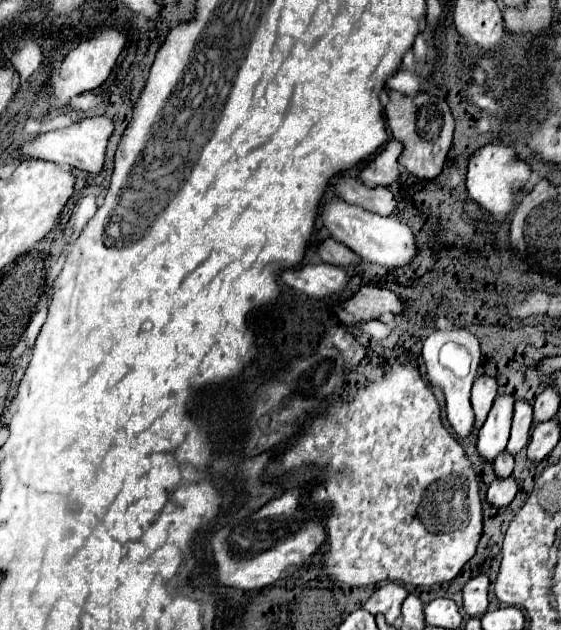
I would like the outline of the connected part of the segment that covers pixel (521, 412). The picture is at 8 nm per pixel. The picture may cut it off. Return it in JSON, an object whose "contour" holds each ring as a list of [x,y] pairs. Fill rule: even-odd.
{"contour":[[[517,399],[515,401],[515,415],[513,415],[513,427],[511,427],[511,437],[509,437],[509,443],[507,443],[507,453],[511,455],[517,455],[529,441],[529,431],[531,431],[531,415],[533,415],[533,407],[523,401],[523,399]]]}

